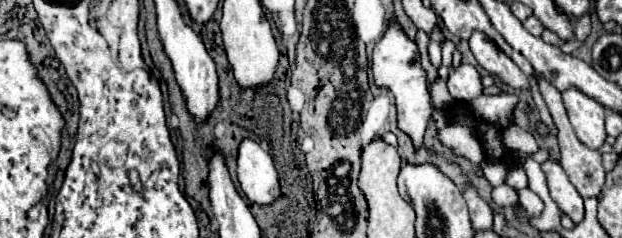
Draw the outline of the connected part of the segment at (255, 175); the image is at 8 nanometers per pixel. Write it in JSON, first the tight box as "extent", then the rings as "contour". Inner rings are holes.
{"extent":[237,138,279,204],"contour":[[[243,138],[239,144],[237,180],[255,204],[271,204],[279,198],[279,176],[273,158],[251,138]]]}

